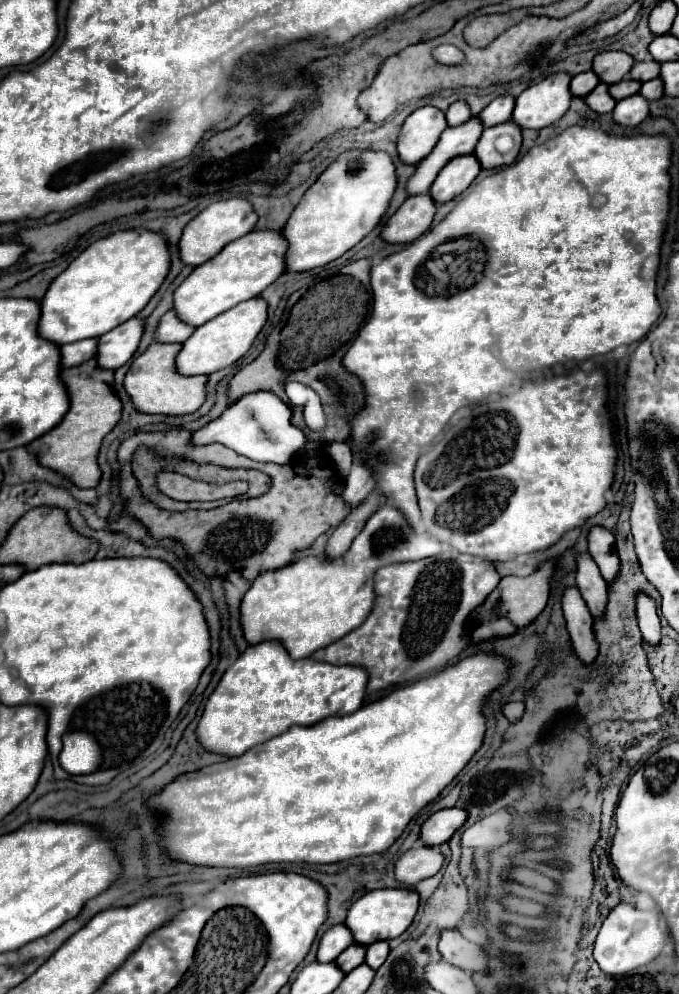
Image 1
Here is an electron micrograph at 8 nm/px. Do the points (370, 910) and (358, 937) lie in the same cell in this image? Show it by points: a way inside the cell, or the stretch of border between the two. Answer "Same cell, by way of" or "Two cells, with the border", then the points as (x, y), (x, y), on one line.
Same cell, by way of (373, 916)

